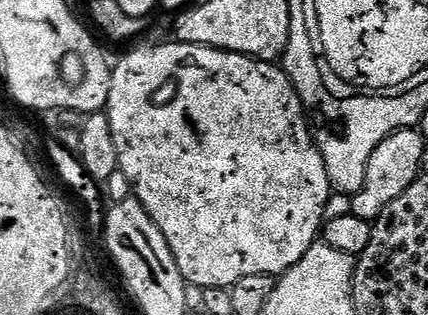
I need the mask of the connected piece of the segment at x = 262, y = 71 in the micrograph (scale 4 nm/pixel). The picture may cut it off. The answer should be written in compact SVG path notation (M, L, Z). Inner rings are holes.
M173 44L154 45L151 49L134 49L127 57L120 58L118 65L116 61L116 64L113 66L110 75L110 90L108 91L104 112L106 118L112 123L112 139L116 139L116 155L118 156L118 167L121 176L126 176L127 183L134 188L131 189L133 196L138 198L138 201L144 207L144 211L148 211L152 223L156 223L156 227L160 227L160 235L164 235L164 239L172 251L172 259L176 259L176 267L180 267L180 275L185 279L187 286L194 288L195 285L195 290L198 291L203 289L229 289L231 285L234 285L248 275L268 275L269 277L277 278L279 275L287 273L296 263L300 263L300 259L304 259L306 252L319 240L324 224L325 204L328 203L332 194L328 171L324 167L324 159L314 145L314 138L310 136L310 127L306 120L306 110L303 109L302 101L298 97L298 92L294 89L294 84L290 82L290 76L286 74L285 68L279 67L277 64L259 61L256 57L246 57L243 53L225 53L224 50L212 49L209 45Z

